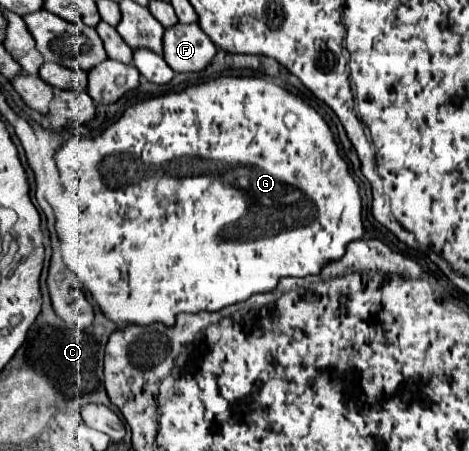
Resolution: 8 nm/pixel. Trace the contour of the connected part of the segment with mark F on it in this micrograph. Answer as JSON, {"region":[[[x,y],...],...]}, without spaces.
{"region":[[[176,23],[164,31],[162,39],[162,57],[176,73],[184,71],[202,71],[212,57],[216,55],[216,47],[210,37],[198,27],[198,23],[182,25]]]}

